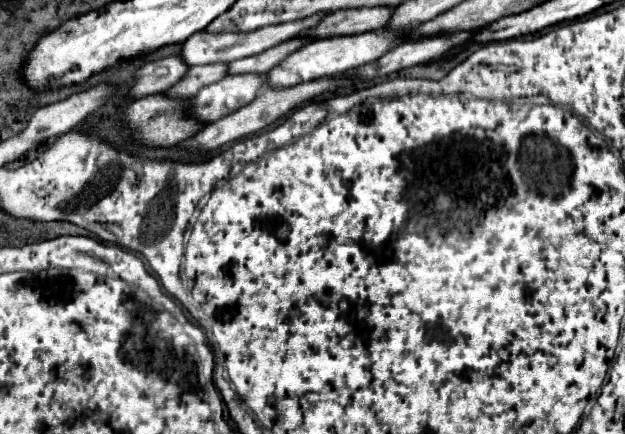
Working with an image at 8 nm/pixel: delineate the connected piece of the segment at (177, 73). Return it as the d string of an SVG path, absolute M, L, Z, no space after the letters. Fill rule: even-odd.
M168 56L168 58L144 64L134 78L132 98L136 100L148 94L166 92L168 88L178 84L188 70L190 66L180 56Z

